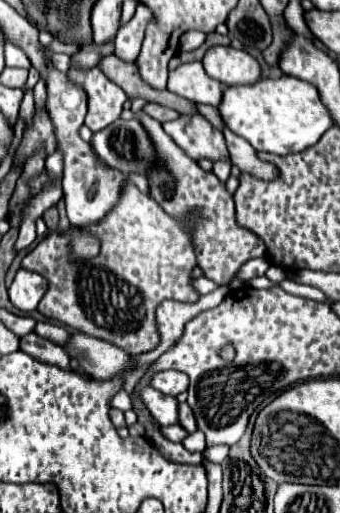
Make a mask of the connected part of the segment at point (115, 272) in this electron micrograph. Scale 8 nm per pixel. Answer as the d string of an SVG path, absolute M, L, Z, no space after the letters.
M128 182L118 206L98 224L82 228L84 232L100 240L100 254L90 260L72 258L72 230L58 232L58 222L46 222L50 230L48 236L22 260L22 268L42 274L50 284L46 296L38 304L38 310L44 316L56 318L62 324L76 328L88 336L120 346L128 354L154 350L160 342L156 326L156 306L166 298L180 302L196 302L200 298L200 294L192 286L192 270L198 266L192 242L196 220L198 216L194 214L186 216L184 220L176 220L174 216L166 214L148 194L140 192L132 182Z

